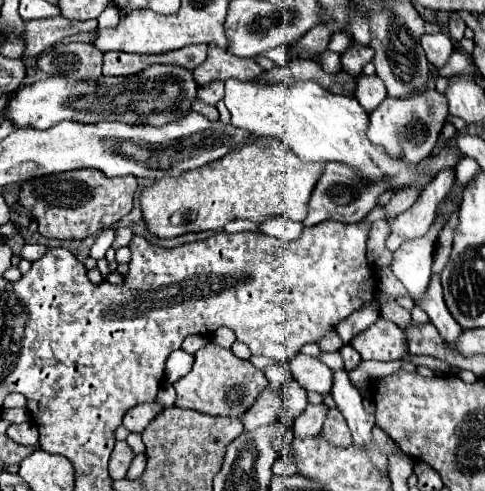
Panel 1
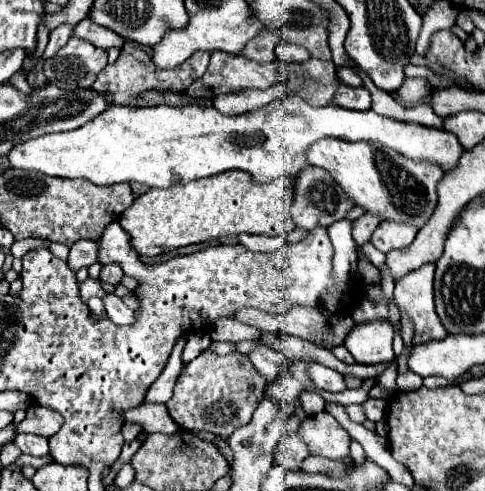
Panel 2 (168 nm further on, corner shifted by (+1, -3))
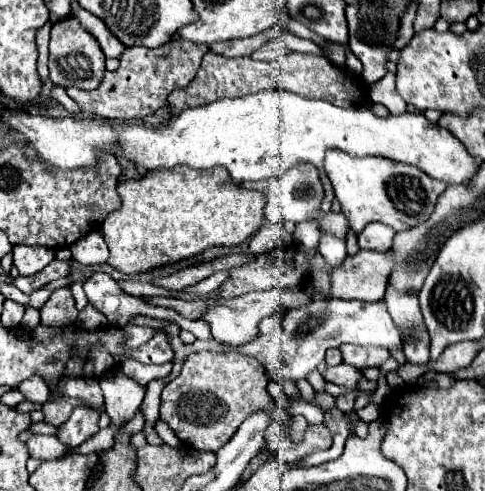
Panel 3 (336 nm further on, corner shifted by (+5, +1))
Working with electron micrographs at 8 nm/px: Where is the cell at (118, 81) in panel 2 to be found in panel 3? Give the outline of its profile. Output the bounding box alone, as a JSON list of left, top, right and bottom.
[65,39,209,121]

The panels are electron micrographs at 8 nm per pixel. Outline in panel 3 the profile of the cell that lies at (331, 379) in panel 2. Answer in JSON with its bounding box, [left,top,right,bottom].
[323,363,361,389]

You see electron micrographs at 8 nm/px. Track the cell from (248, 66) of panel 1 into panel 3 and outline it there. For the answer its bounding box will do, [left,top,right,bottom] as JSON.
[167,51,367,115]

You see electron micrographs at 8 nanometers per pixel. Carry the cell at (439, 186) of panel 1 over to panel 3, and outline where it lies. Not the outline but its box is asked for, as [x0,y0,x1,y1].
[357,223,395,251]

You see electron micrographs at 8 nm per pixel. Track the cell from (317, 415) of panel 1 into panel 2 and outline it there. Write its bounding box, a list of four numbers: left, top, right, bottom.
[275,433,311,469]

